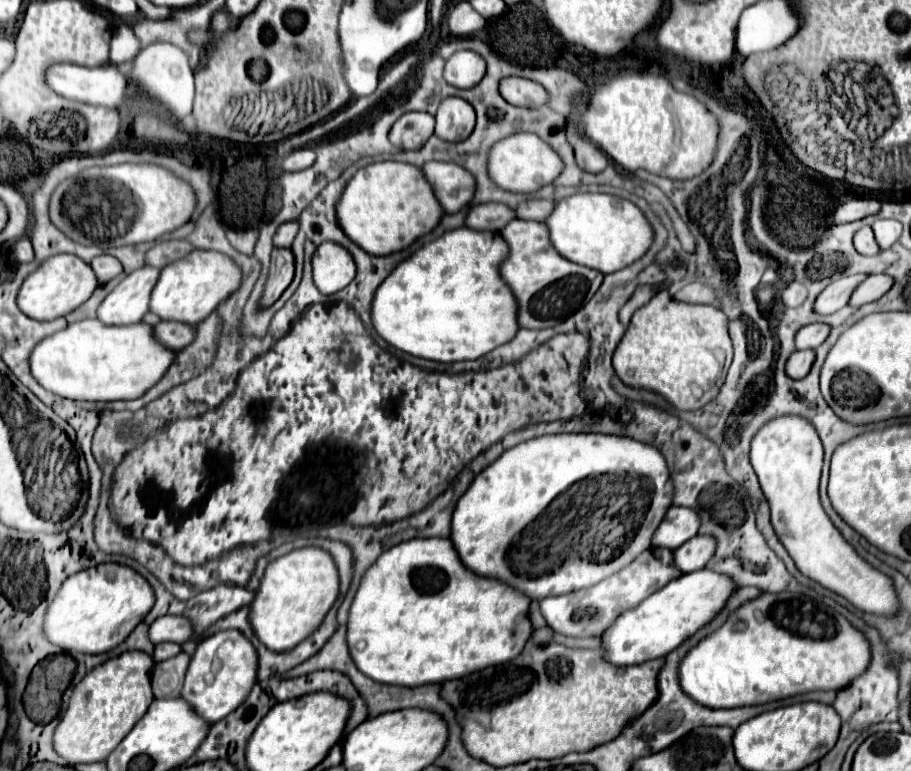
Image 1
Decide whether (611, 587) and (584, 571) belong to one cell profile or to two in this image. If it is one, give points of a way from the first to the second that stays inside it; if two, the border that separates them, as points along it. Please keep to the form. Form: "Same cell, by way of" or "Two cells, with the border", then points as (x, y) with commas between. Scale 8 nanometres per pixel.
Two cells, with the border (539, 601), (550, 596), (561, 596), (584, 588), (590, 588), (590, 586), (605, 580), (608, 576), (619, 572), (633, 561), (635, 557), (650, 549)

